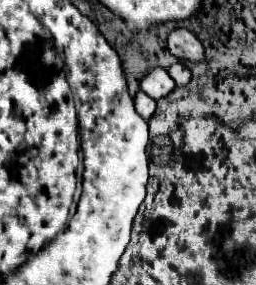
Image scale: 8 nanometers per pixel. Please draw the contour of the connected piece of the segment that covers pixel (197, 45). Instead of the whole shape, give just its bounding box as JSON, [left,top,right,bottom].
[167,29,203,61]

